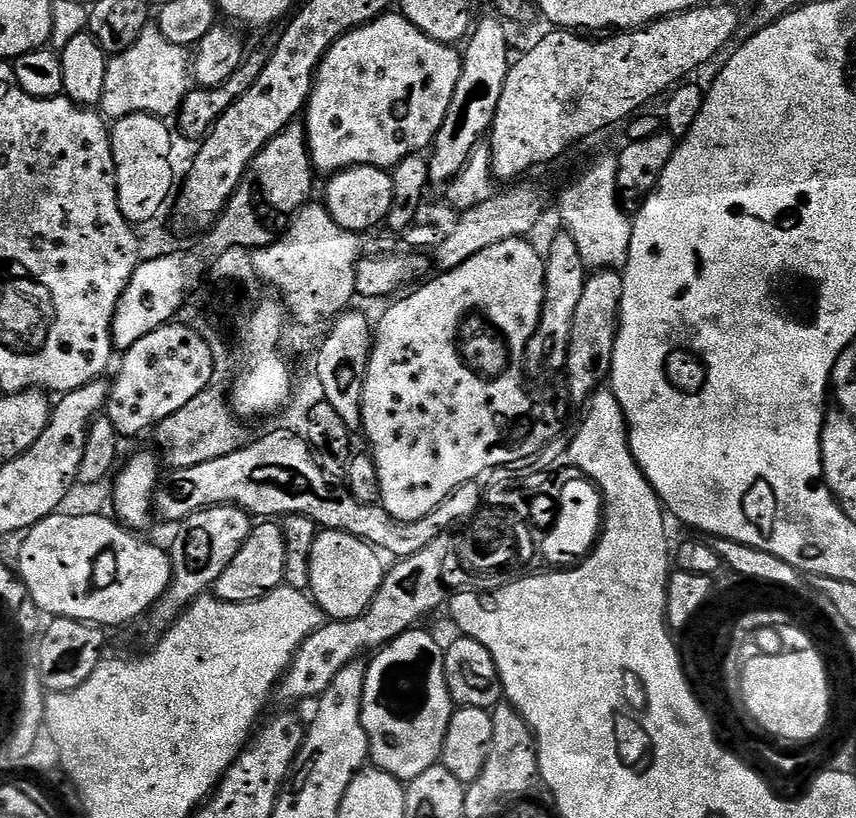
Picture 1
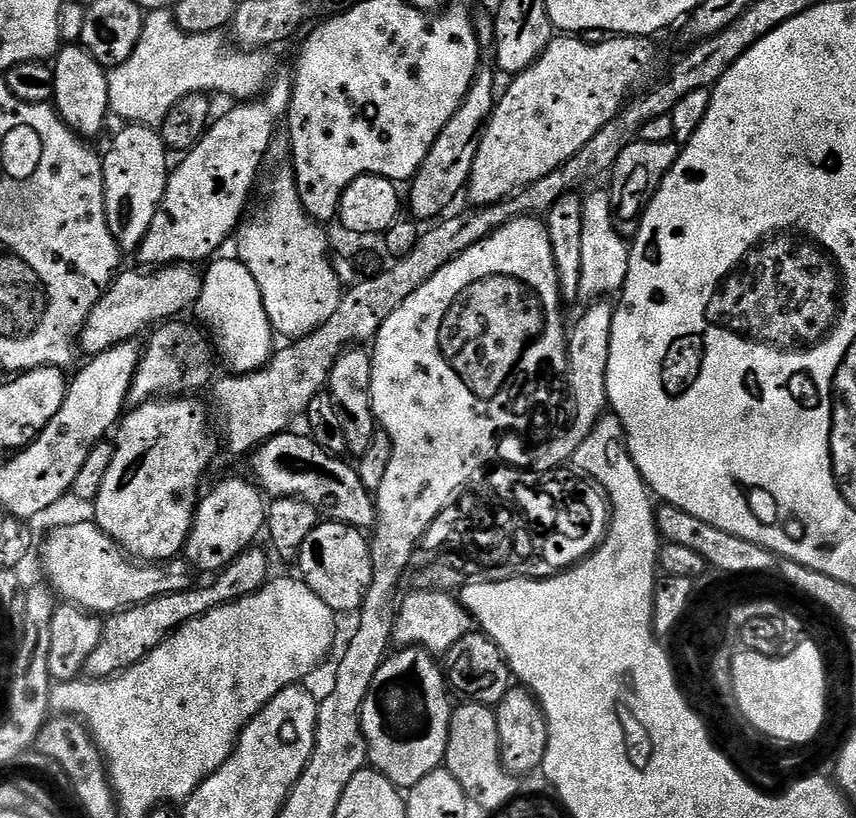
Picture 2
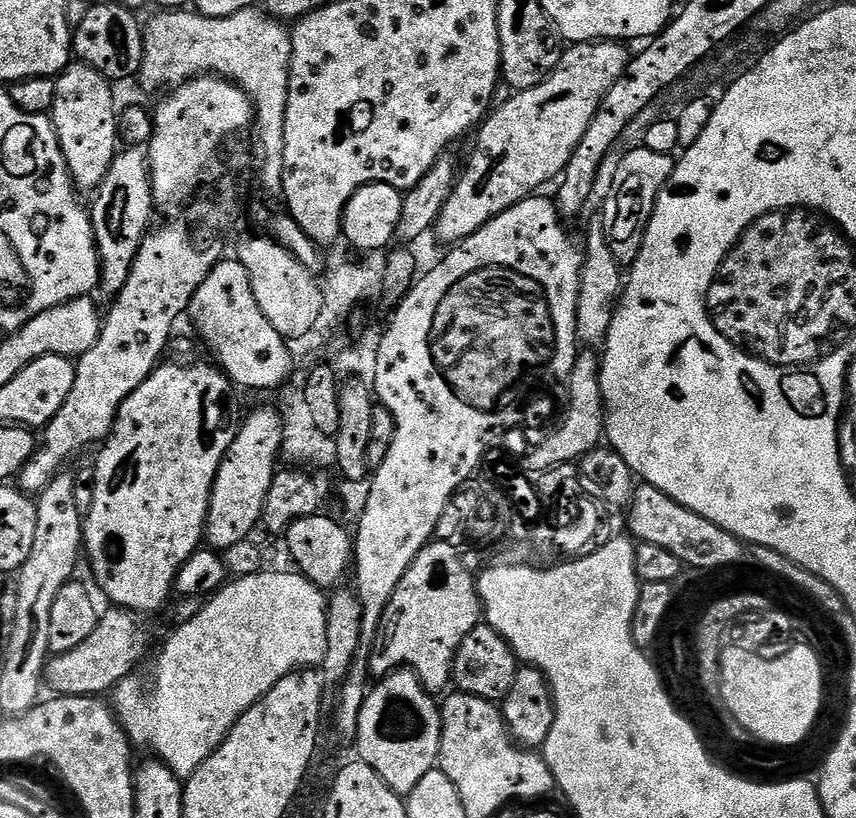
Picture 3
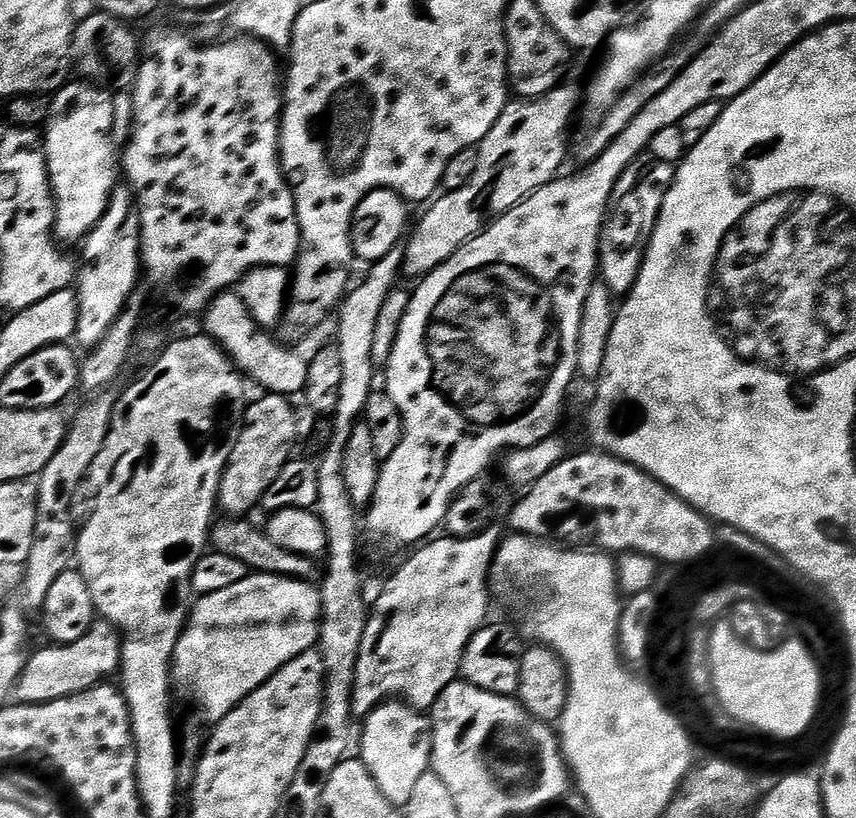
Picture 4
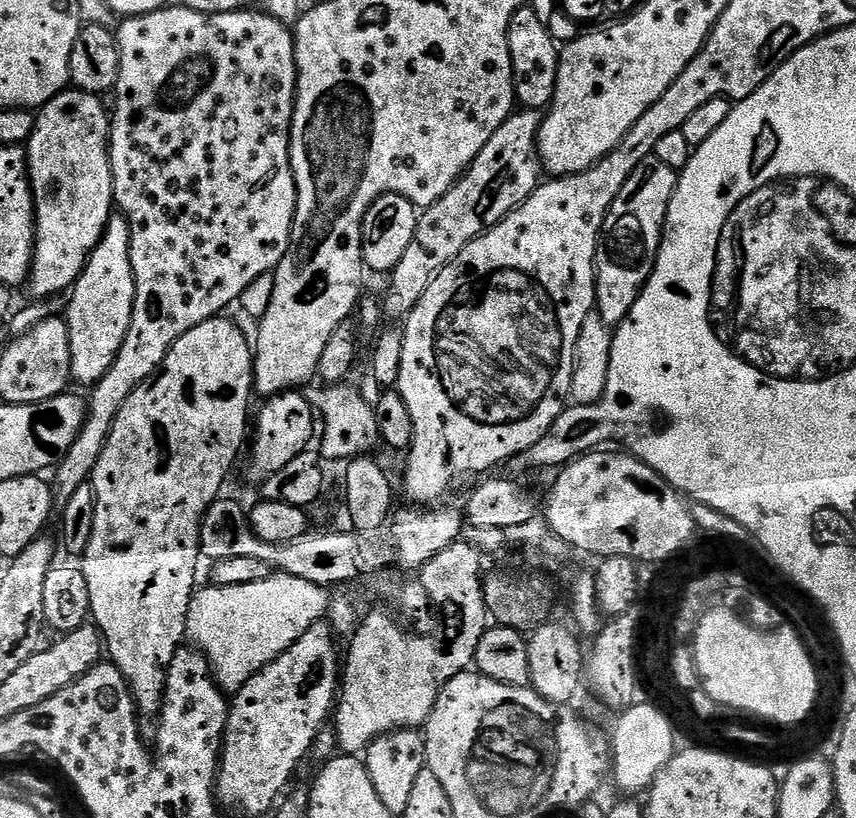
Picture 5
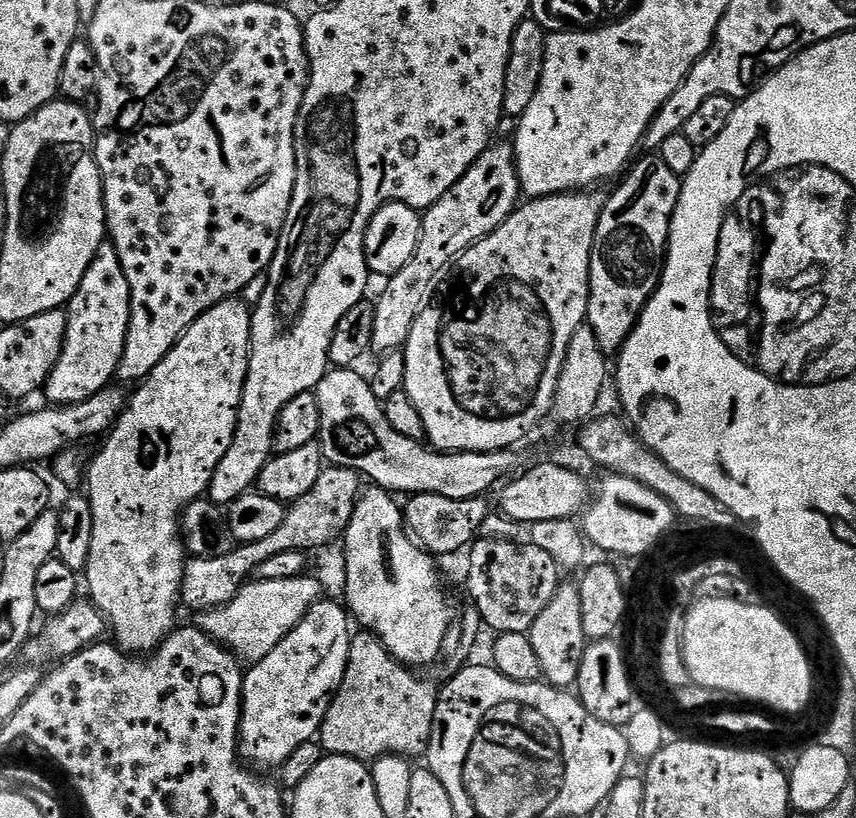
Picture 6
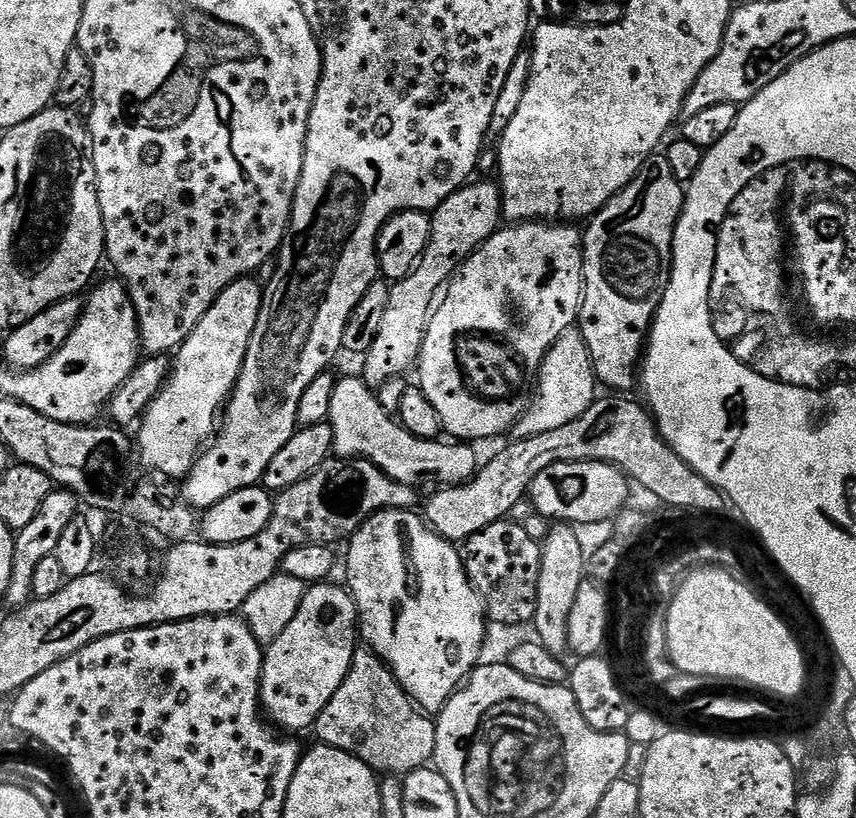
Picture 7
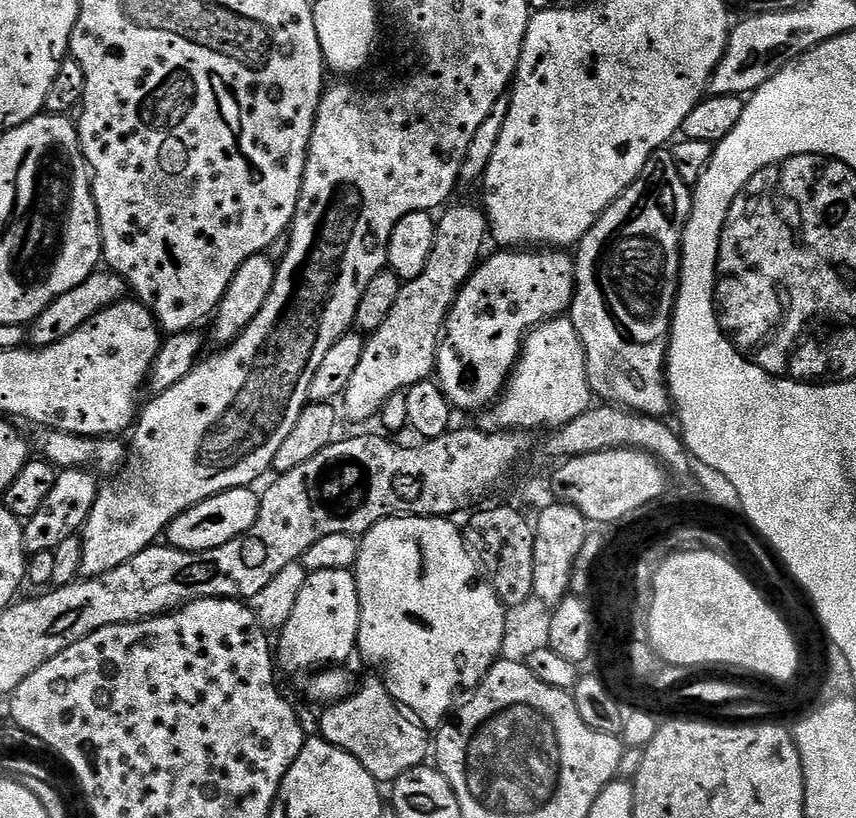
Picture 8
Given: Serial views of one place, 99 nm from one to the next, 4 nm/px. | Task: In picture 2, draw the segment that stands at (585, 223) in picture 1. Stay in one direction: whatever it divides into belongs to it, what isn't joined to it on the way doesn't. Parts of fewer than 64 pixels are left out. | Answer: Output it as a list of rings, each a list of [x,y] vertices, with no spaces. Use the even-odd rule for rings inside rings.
[[[607,191],[584,196],[584,217],[582,218],[582,286],[580,300],[595,302],[619,293],[626,282],[630,244],[618,234],[612,220],[612,197]]]

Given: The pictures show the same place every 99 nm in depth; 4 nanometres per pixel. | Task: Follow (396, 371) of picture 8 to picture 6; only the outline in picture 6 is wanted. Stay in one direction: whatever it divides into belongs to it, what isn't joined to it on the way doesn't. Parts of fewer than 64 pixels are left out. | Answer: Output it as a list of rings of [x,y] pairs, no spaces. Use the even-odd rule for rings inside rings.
[[[511,143],[489,144],[488,149],[472,163],[472,168],[466,170],[464,177],[423,213],[418,250],[414,250],[414,258],[410,258],[410,262],[406,262],[398,274],[387,277],[385,284],[388,285],[381,290],[380,297],[375,297],[373,353],[383,354],[403,349],[408,343],[414,322],[422,310],[432,303],[438,291],[436,279],[445,275],[446,269],[457,256],[504,223],[505,218],[516,211],[521,196],[515,147]]]

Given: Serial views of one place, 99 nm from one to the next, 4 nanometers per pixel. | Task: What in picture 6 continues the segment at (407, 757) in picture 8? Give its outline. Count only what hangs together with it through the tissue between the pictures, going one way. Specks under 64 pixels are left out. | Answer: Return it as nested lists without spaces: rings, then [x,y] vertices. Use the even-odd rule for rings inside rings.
[[[367,630],[357,631],[350,642],[350,658],[346,674],[342,678],[342,686],[336,691],[332,704],[326,710],[318,733],[323,751],[365,762],[381,760],[384,756],[416,758],[419,752],[420,755],[427,753],[438,692],[435,687],[432,689],[430,681],[423,680],[412,672],[415,671],[409,665],[401,664],[389,654],[384,643],[374,633]]]

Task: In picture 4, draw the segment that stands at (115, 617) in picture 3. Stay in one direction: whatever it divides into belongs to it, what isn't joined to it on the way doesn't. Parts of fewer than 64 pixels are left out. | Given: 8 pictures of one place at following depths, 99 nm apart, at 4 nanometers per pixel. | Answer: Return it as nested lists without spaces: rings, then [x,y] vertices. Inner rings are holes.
[[[97,618],[86,634],[78,642],[69,644],[49,643],[48,648],[40,648],[31,653],[14,689],[14,696],[21,704],[45,704],[58,698],[82,694],[96,684],[105,683],[115,677],[120,670],[120,631],[112,623]]]

